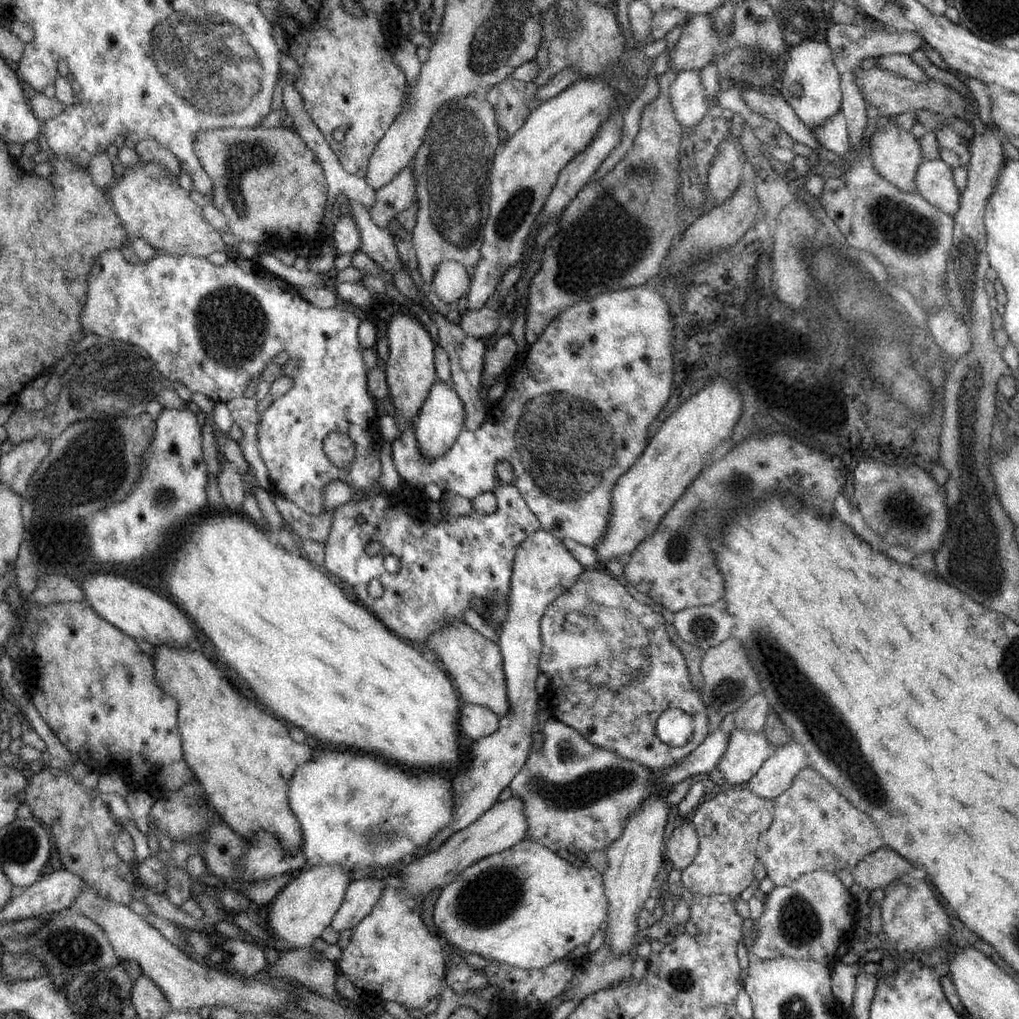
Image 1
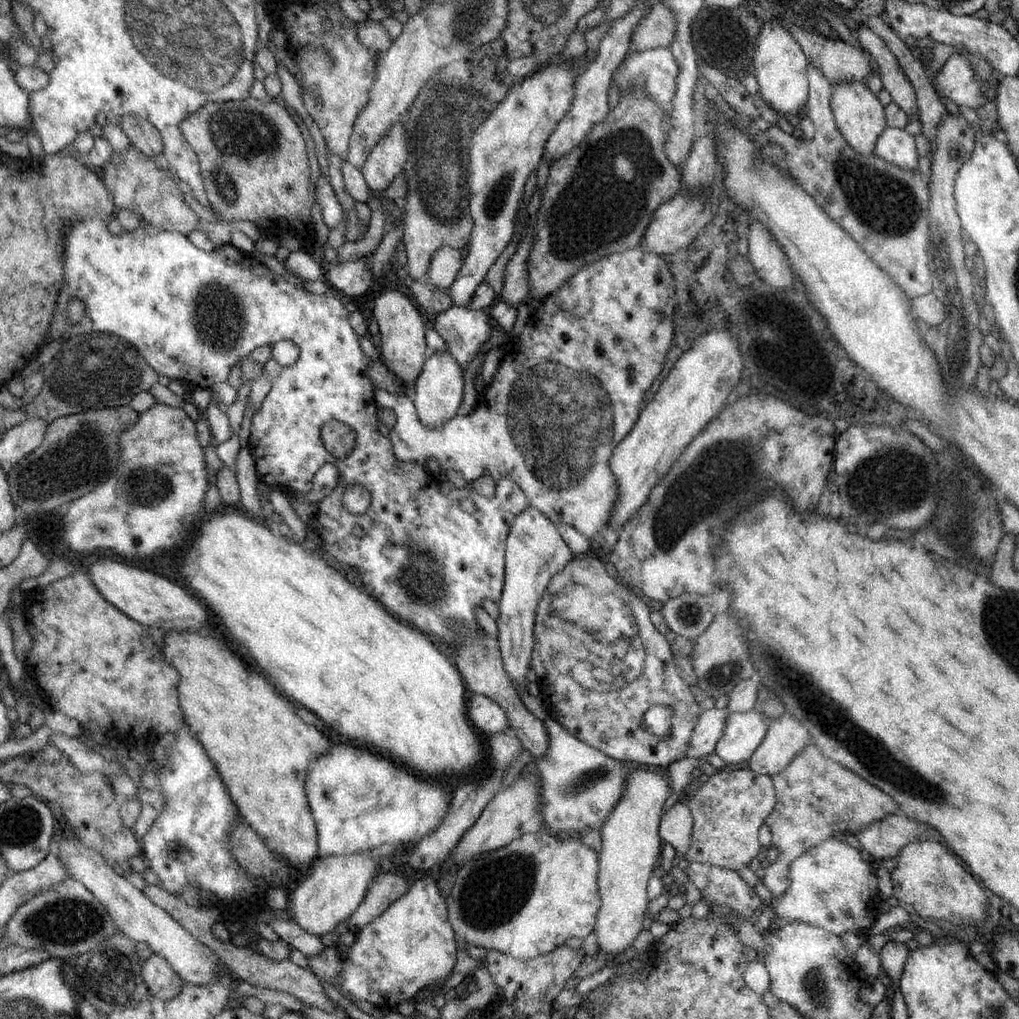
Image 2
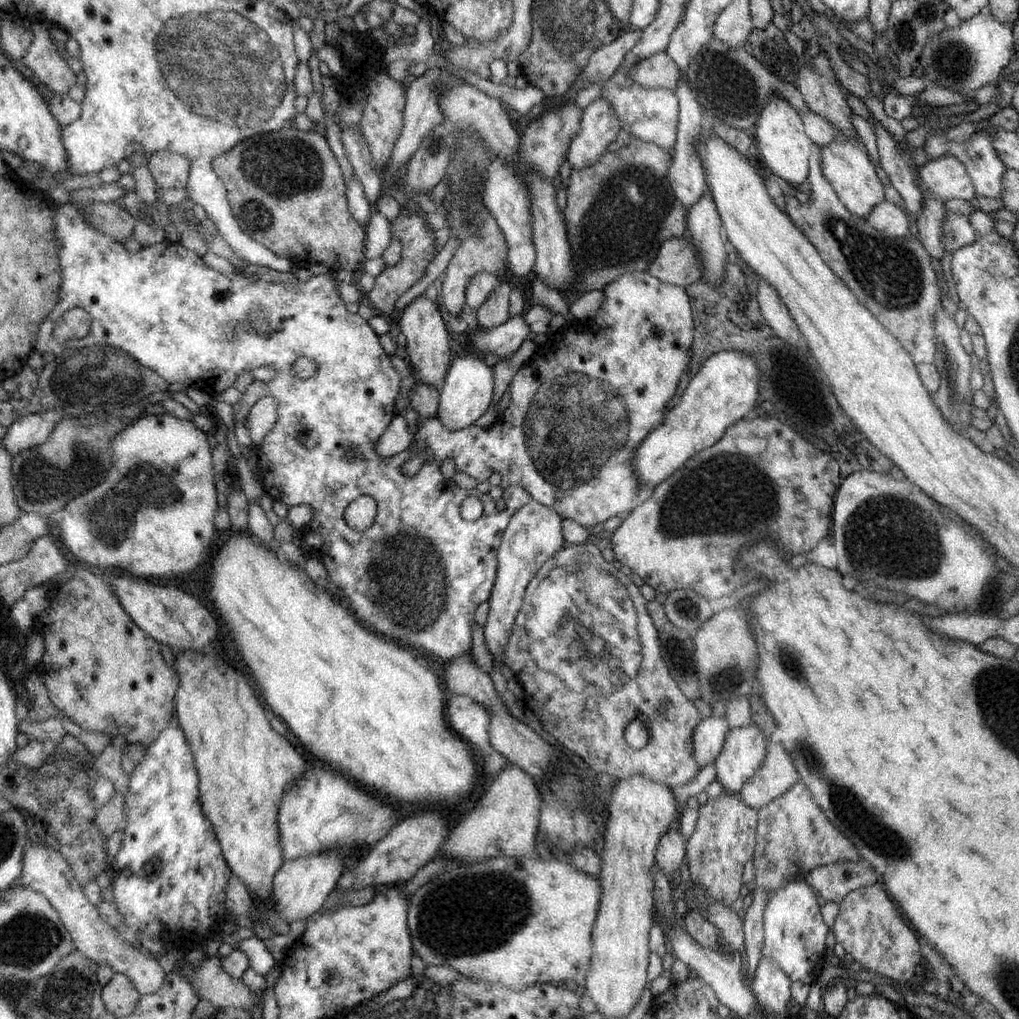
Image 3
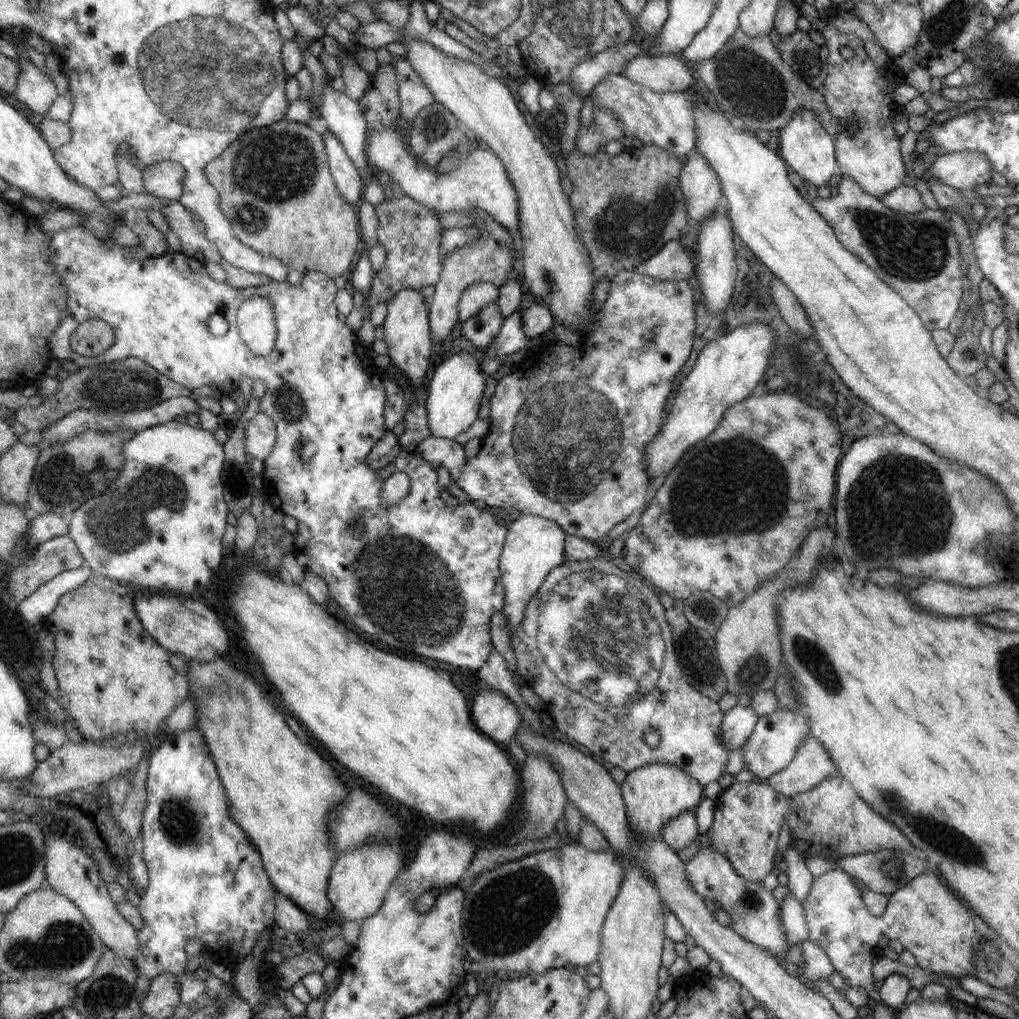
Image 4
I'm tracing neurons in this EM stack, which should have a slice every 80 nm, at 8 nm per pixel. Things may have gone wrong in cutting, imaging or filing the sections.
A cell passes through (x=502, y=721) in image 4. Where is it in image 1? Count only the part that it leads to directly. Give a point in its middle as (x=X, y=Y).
(x=478, y=722)

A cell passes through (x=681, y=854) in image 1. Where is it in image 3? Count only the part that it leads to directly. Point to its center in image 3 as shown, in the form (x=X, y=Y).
(x=670, y=853)

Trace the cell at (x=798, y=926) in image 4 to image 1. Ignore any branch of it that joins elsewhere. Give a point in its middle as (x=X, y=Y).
(x=814, y=829)

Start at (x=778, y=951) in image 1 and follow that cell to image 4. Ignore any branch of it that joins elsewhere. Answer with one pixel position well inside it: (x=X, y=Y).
(x=937, y=930)

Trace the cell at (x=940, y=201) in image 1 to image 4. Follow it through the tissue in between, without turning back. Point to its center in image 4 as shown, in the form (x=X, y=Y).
(x=905, y=200)

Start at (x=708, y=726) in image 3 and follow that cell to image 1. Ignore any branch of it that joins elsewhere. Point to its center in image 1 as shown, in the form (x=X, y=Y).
(x=579, y=795)

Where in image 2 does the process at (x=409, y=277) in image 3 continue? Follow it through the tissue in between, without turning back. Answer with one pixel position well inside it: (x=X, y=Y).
(x=352, y=279)

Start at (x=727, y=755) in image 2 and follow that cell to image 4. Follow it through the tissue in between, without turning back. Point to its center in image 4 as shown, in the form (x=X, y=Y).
(x=776, y=737)

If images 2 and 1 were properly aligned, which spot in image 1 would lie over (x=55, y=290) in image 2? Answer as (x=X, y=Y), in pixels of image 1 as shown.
(x=71, y=304)

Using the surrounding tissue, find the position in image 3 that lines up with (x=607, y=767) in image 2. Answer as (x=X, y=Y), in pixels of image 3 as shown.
(x=601, y=784)

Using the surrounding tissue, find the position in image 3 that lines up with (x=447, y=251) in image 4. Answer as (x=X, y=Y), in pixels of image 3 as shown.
(x=458, y=251)

